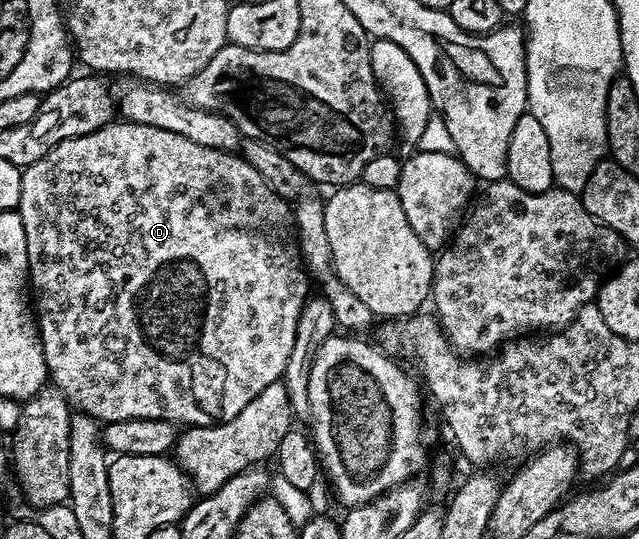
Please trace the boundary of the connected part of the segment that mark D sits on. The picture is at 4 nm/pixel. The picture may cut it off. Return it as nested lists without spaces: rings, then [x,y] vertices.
[[[113,120],[107,126],[98,128],[86,136],[62,140],[62,144],[58,144],[50,152],[46,152],[46,156],[42,156],[42,160],[23,167],[20,179],[22,180],[22,192],[20,193],[18,213],[22,216],[22,228],[26,228],[28,276],[30,290],[34,295],[34,318],[40,327],[40,339],[46,356],[51,385],[56,386],[63,392],[64,398],[73,411],[89,414],[90,417],[95,418],[101,424],[117,422],[118,420],[145,418],[146,420],[170,420],[184,428],[203,426],[206,419],[213,423],[228,422],[234,416],[238,416],[238,412],[242,412],[242,408],[246,408],[246,404],[250,404],[250,400],[254,400],[254,396],[258,396],[258,392],[262,392],[262,388],[283,379],[284,369],[287,366],[287,360],[290,358],[291,348],[294,346],[296,325],[299,322],[300,314],[305,313],[306,310],[304,301],[308,298],[310,275],[303,262],[300,261],[300,247],[296,245],[296,231],[289,203],[281,198],[279,194],[273,192],[268,186],[268,182],[262,180],[262,176],[258,176],[258,172],[254,172],[254,168],[250,168],[250,164],[245,162],[239,153],[202,148],[202,144],[194,144],[194,140],[186,140],[186,136],[178,136],[178,132],[139,126],[133,122],[123,120]]]

